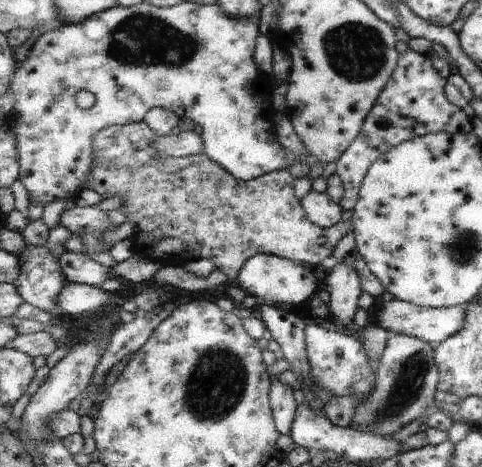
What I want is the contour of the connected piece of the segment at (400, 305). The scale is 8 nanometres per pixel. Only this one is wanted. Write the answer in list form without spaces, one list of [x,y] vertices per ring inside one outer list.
[[[394,298],[391,301],[386,301],[375,312],[375,322],[391,333],[418,338],[419,341],[432,346],[453,335],[461,328],[464,322],[464,308],[461,305],[456,305],[455,307],[433,309],[419,307],[417,304]]]

